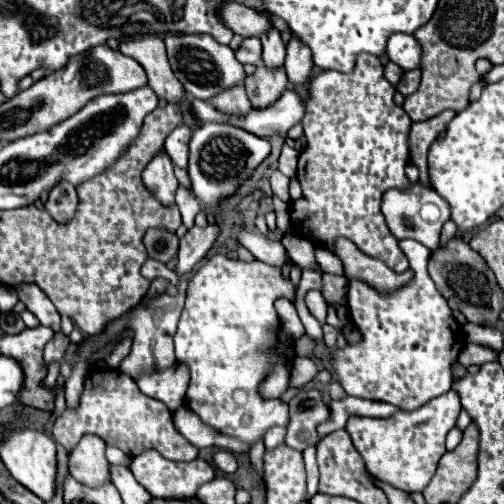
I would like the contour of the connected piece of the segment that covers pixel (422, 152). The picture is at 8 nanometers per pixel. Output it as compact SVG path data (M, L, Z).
M441 112L435 118L429 118L427 122L413 122L411 134L409 134L409 148L411 148L411 162L417 164L421 176L419 184L431 188L429 176L427 176L427 150L437 140L437 136L447 128L449 120L455 116L455 112Z

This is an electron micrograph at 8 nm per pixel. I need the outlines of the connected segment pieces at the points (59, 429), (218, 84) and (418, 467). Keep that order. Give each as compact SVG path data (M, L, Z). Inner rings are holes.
M91 368L85 376L85 388L77 410L65 410L53 426L53 438L67 450L75 448L85 434L99 436L107 446L123 450L127 456L135 458L145 450L157 450L163 458L175 462L191 462L197 458L197 448L191 446L173 426L169 408L145 396L133 378L121 374L113 368Z
M169 34L165 38L167 46L167 56L171 62L171 68L179 82L185 86L185 90L199 100L211 100L219 92L233 88L235 84L243 84L247 74L243 70L243 64L235 60L235 52L219 44L213 36L179 36L179 34Z
M449 390L413 412L401 410L391 418L349 416L345 430L375 478L405 492L423 492L437 470L439 458L445 454L445 436L455 426L459 412L459 394Z

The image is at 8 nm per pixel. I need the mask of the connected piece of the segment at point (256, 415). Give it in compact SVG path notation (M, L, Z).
M213 256L191 280L187 286L185 308L179 320L179 328L175 334L175 358L179 364L185 364L191 372L189 388L185 394L185 406L195 412L203 424L213 430L233 436L247 444L249 448L257 444L265 432L273 426L287 426L289 406L283 400L265 400L259 394L259 384L271 374L273 366L281 360L291 362L291 340L283 338L281 320L273 306L273 302L281 296L293 302L296 290L283 278L279 268L273 268L263 262L243 262L243 260L227 260L227 256Z

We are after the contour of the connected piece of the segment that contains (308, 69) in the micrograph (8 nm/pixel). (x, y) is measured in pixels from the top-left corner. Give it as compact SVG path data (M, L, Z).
M293 36L287 44L287 58L285 58L285 72L291 84L301 86L311 78L313 72L313 60L311 60L311 50L297 38Z

